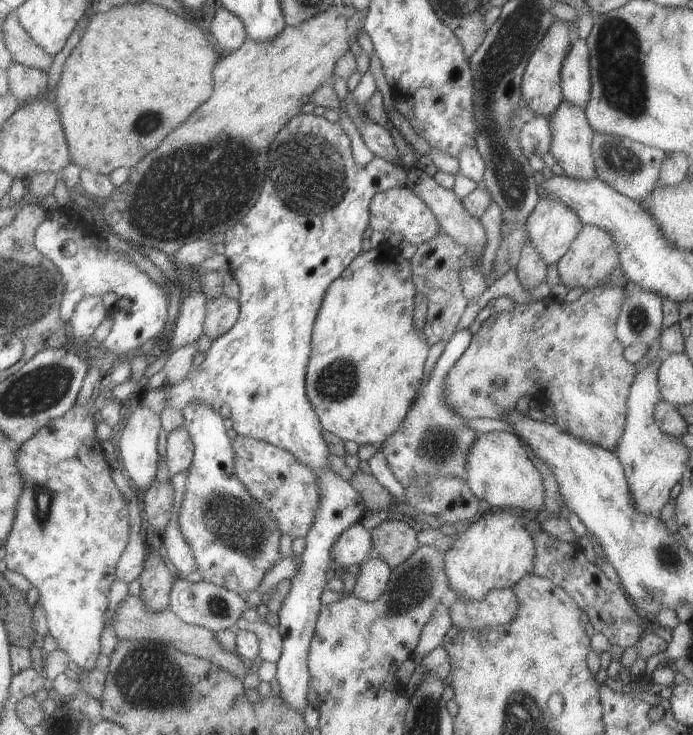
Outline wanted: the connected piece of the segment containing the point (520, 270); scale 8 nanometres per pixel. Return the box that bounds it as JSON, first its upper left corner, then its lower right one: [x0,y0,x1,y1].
[517,234,547,292]

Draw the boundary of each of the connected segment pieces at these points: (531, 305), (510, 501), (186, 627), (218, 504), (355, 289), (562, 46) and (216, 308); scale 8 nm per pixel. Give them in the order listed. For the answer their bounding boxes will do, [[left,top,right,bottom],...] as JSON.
[[444,277,637,453],[466,431,546,515],[111,595,250,681],[178,402,280,596],[306,242,431,446],[523,19,572,118],[203,294,240,341]]

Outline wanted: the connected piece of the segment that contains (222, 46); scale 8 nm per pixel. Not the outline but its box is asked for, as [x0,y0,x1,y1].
[210,6,248,55]

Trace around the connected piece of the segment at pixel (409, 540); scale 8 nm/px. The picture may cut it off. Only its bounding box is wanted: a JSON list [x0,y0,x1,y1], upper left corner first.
[370,520,420,569]

